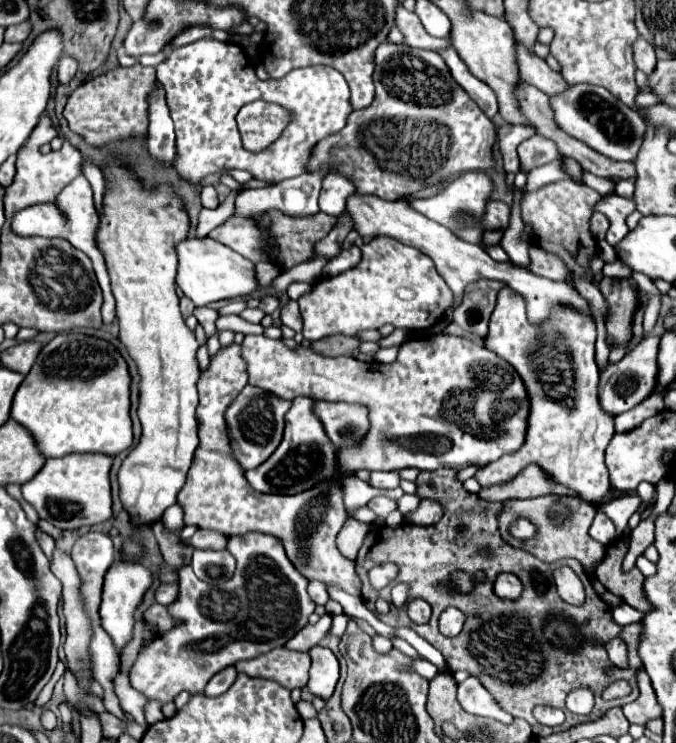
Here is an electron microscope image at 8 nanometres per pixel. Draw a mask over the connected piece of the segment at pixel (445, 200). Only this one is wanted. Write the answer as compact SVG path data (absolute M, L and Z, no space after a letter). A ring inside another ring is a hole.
M468 172L455 179L443 193L435 195L435 197L429 197L429 199L415 199L411 201L411 205L415 205L415 211L419 211L421 215L425 215L427 219L431 221L437 221L437 223L443 223L447 225L447 229L451 229L453 233L457 233L461 239L465 239L467 243L479 243L481 239L481 229L479 227L461 227L457 221L455 221L455 215L457 213L471 213L473 217L481 217L483 211L485 211L485 205L489 201L489 193L493 189L493 183L491 183L491 177L485 172Z

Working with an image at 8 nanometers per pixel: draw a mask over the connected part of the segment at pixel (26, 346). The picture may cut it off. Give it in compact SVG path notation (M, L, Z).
M25 341L25 343L19 343L19 345L13 345L9 349L5 349L1 353L1 367L5 369L11 369L15 373L21 373L21 375L27 375L31 365L35 363L39 351L41 351L41 343L35 343L35 341Z

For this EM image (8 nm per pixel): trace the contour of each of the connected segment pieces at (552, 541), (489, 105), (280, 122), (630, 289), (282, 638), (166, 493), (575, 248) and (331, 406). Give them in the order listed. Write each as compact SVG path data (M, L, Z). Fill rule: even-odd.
M543 495L543 497L535 497L535 499L529 499L529 501L521 501L521 499L507 499L503 501L503 511L499 513L499 531L501 531L501 537L507 539L509 545L513 547L519 547L519 549L525 549L527 553L539 557L541 561L559 561L563 557L575 557L583 563L585 571L591 575L593 573L593 565L597 561L603 559L605 555L605 547L597 541L593 541L587 533L593 517L595 517L595 507L587 507L587 503L579 503L579 499L575 497L567 497L567 495ZM553 505L563 505L569 509L569 515L565 521L557 521L555 517L549 515L549 509ZM517 517L529 517L535 525L537 525L537 537L535 539L525 539L525 541L519 541L519 539L513 539L509 535L509 525L513 519Z
M453 49L451 51L441 51L439 55L449 65L451 75L455 77L455 81L469 93L469 97L483 109L483 113L489 119L493 119L497 115L497 95L493 93L493 89L489 85L485 85L483 81L479 81L475 75L471 75L467 65L461 61L461 57Z
M253 101L243 105L237 113L237 125L247 151L261 151L269 147L287 127L289 115L283 107L267 101Z
M609 279L601 281L601 293L609 303L611 319L607 319L607 339L623 343L631 337L631 317L637 309L637 291L627 279Z
M257 531L231 535L227 549L237 559L237 569L231 581L221 585L223 593L203 593L203 589L199 589L199 583L191 581L191 567L183 567L179 571L179 595L171 605L167 605L169 615L177 623L167 633L155 635L151 643L147 643L139 651L139 657L131 667L131 687L151 697L151 703L147 703L149 725L165 718L161 705L173 701L181 691L189 691L193 695L203 693L203 687L217 671L235 665L241 659L253 659L255 655L263 655L275 647L283 647L287 639L291 639L299 629L307 625L307 617L315 611L315 603L307 595L307 579L299 571L295 571L277 537Z
M111 155L103 165L101 165L101 171L103 171L103 179L105 179L105 195L103 195L103 207L101 207L101 215L99 215L99 227L97 227L97 233L95 233L95 241L97 241L97 247L99 251L103 253L103 259L105 259L105 265L107 265L107 271L109 271L109 277L111 277L111 289L113 289L113 295L117 299L117 319L119 319L119 341L125 345L129 357L135 361L137 365L137 373L139 373L139 407L137 407L137 415L139 415L139 421L141 421L141 439L139 443L129 451L129 455L125 457L121 469L119 469L119 499L123 503L123 507L131 513L133 521L135 523L153 523L155 519L159 519L163 515L163 511L167 507L171 507L175 503L175 497L179 493L179 489L185 485L185 479L187 479L187 471L189 471L189 465L191 465L191 459L193 459L193 453L199 445L199 439L197 439L197 419L195 419L195 407L197 407L197 379L199 379L199 363L197 363L197 349L199 349L199 343L195 339L195 333L185 325L183 317L181 317L181 311L179 311L179 297L175 293L175 271L177 271L177 259L175 259L175 243L187 239L189 235L189 227L191 227L191 219L187 215L187 209L185 209L185 203L181 199L181 195L175 191L173 185L169 183L161 183L159 187L155 189L145 189L145 185L141 183L141 179L127 167L127 163L119 157L119 155Z
M571 181L551 183L543 189L523 193L523 199L521 199L523 221L533 225L539 245L551 253L557 253L567 263L567 267L573 275L591 277L589 257L597 253L597 245L589 231L589 217L593 215L591 207L599 199L601 199L601 195L595 189L591 189L587 185L577 185Z
M315 401L313 413L335 445L355 445L367 433L367 409L351 403Z

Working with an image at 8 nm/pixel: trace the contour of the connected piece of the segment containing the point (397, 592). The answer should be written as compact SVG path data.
M399 583L391 591L391 602L396 607L400 608L407 603L409 595L409 585L405 583Z

